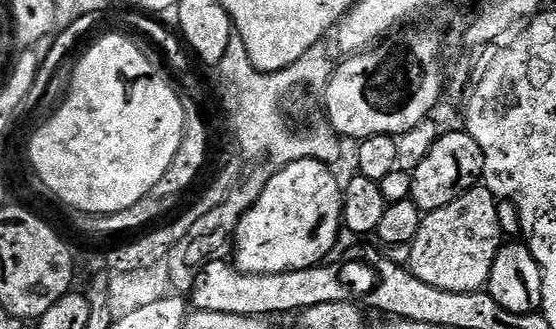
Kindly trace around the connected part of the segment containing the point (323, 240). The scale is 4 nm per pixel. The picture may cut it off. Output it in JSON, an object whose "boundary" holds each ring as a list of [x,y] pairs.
{"boundary":[[[310,158],[286,164],[283,170],[269,178],[261,187],[259,198],[249,207],[247,214],[243,214],[237,227],[235,263],[241,271],[247,274],[283,274],[307,270],[318,267],[324,261],[321,259],[332,253],[343,229],[341,211],[345,201],[342,181],[337,181],[333,171],[324,161]]]}

